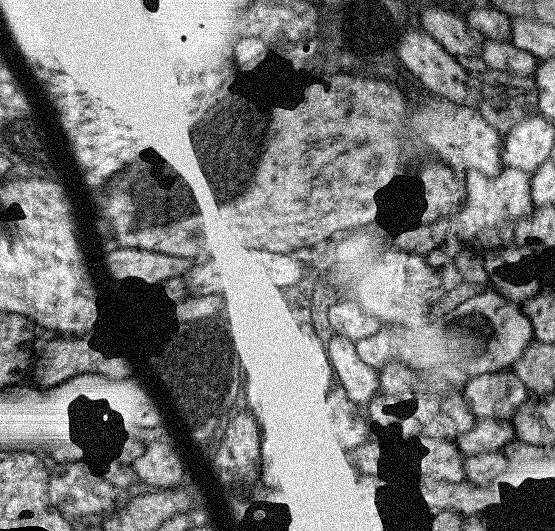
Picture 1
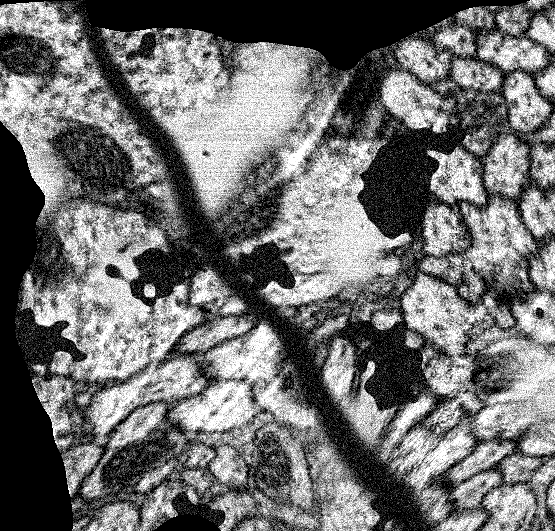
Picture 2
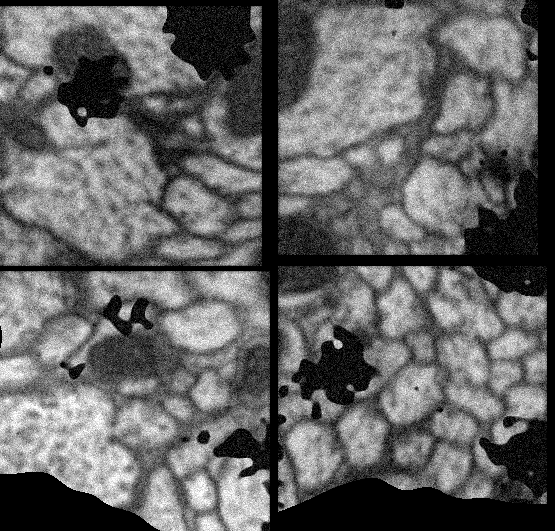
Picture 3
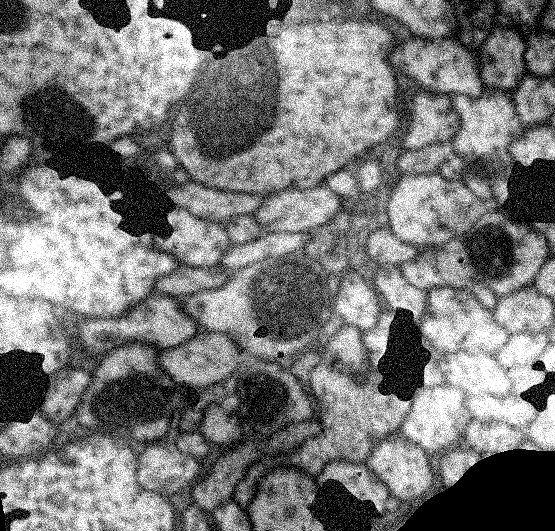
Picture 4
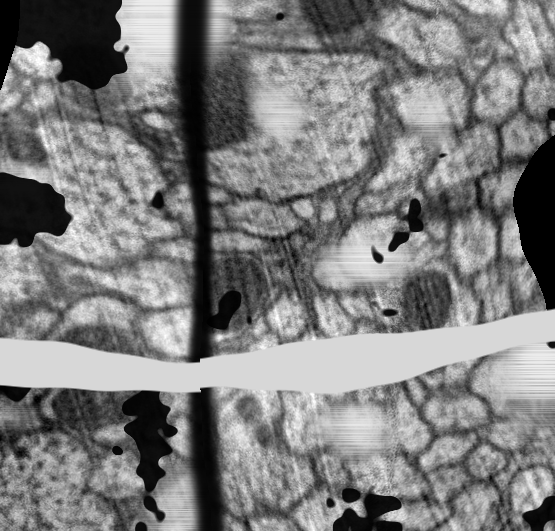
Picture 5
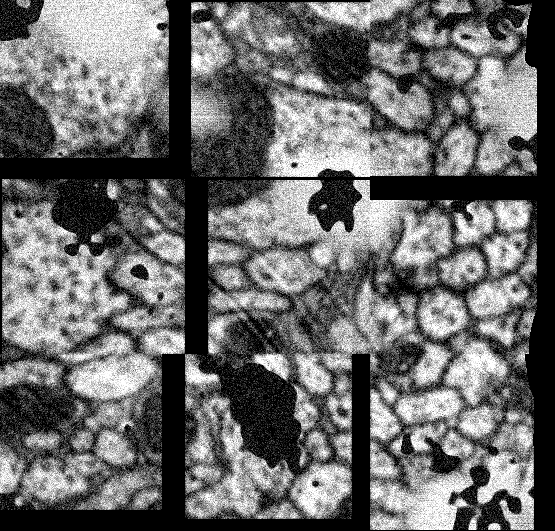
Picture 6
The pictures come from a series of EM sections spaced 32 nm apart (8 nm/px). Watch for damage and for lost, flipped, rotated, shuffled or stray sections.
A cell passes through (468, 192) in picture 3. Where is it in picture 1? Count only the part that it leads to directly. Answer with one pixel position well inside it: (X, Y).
(396, 288)

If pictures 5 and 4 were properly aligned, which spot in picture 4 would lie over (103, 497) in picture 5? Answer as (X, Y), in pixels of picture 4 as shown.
(157, 492)

